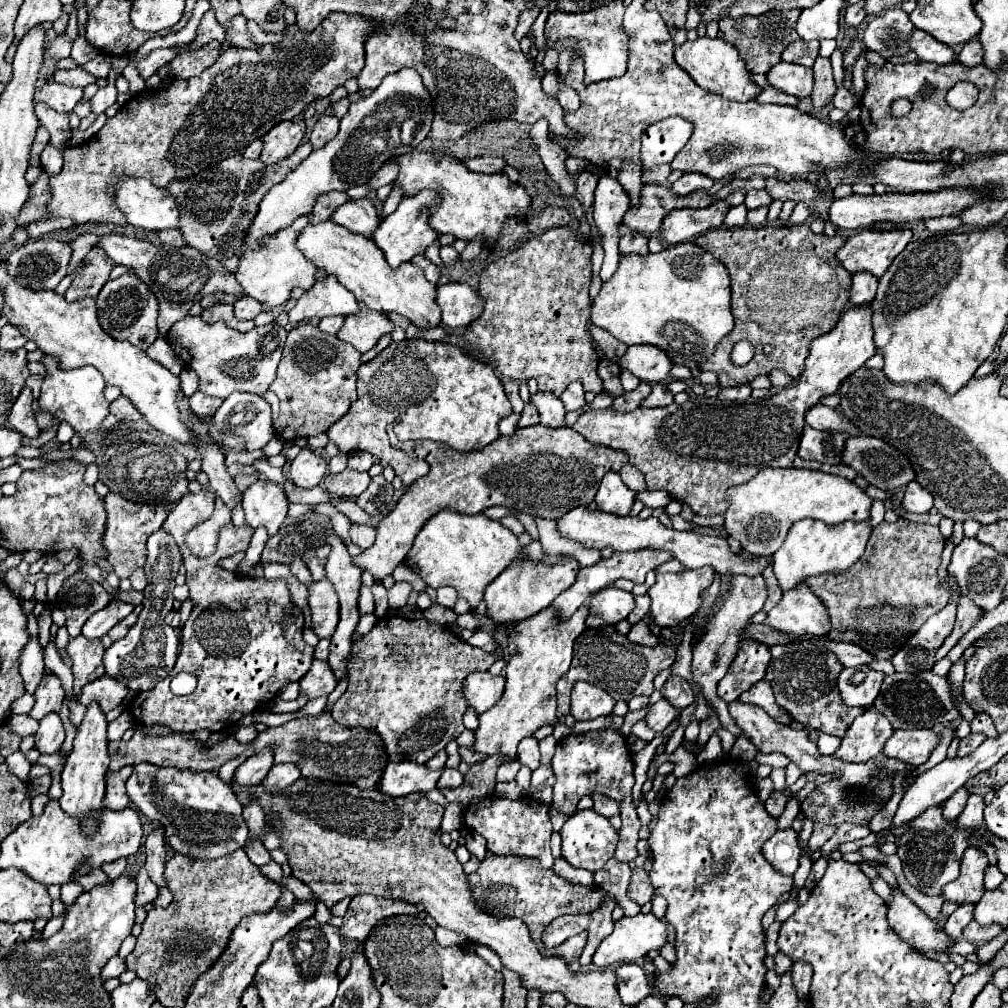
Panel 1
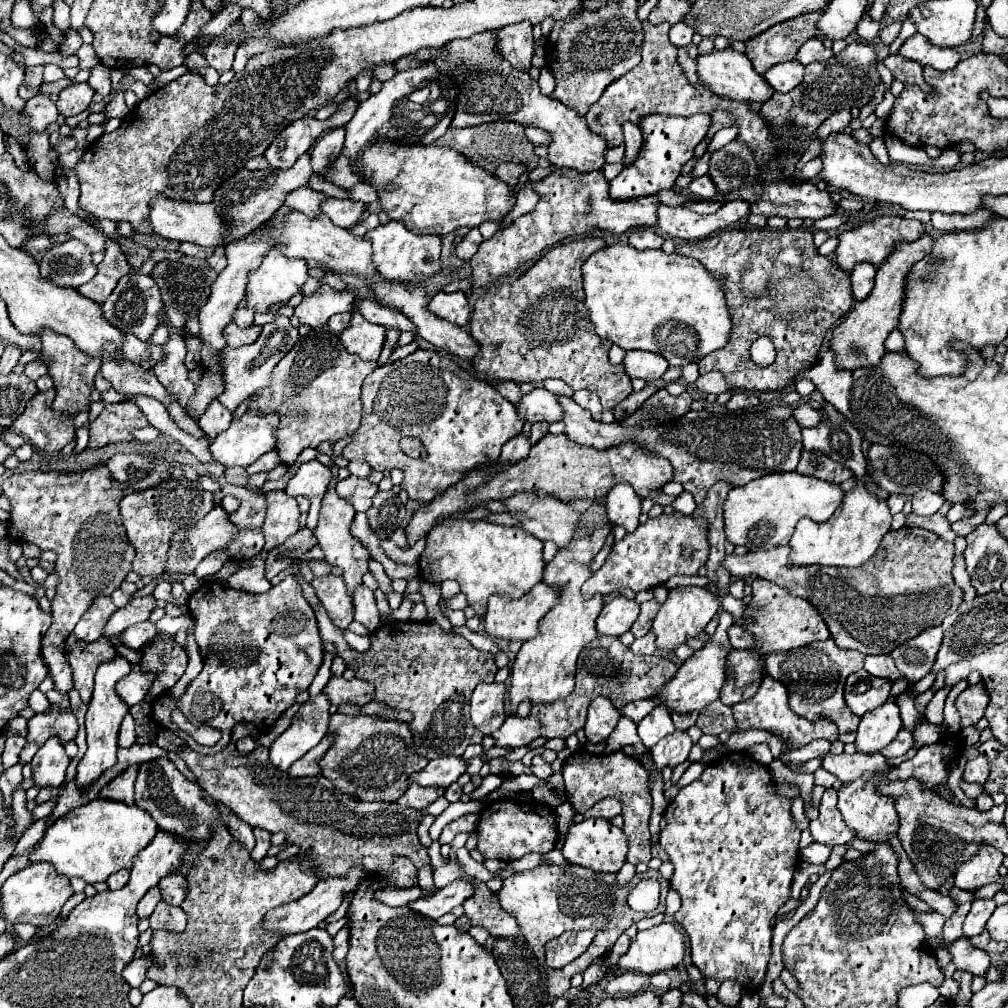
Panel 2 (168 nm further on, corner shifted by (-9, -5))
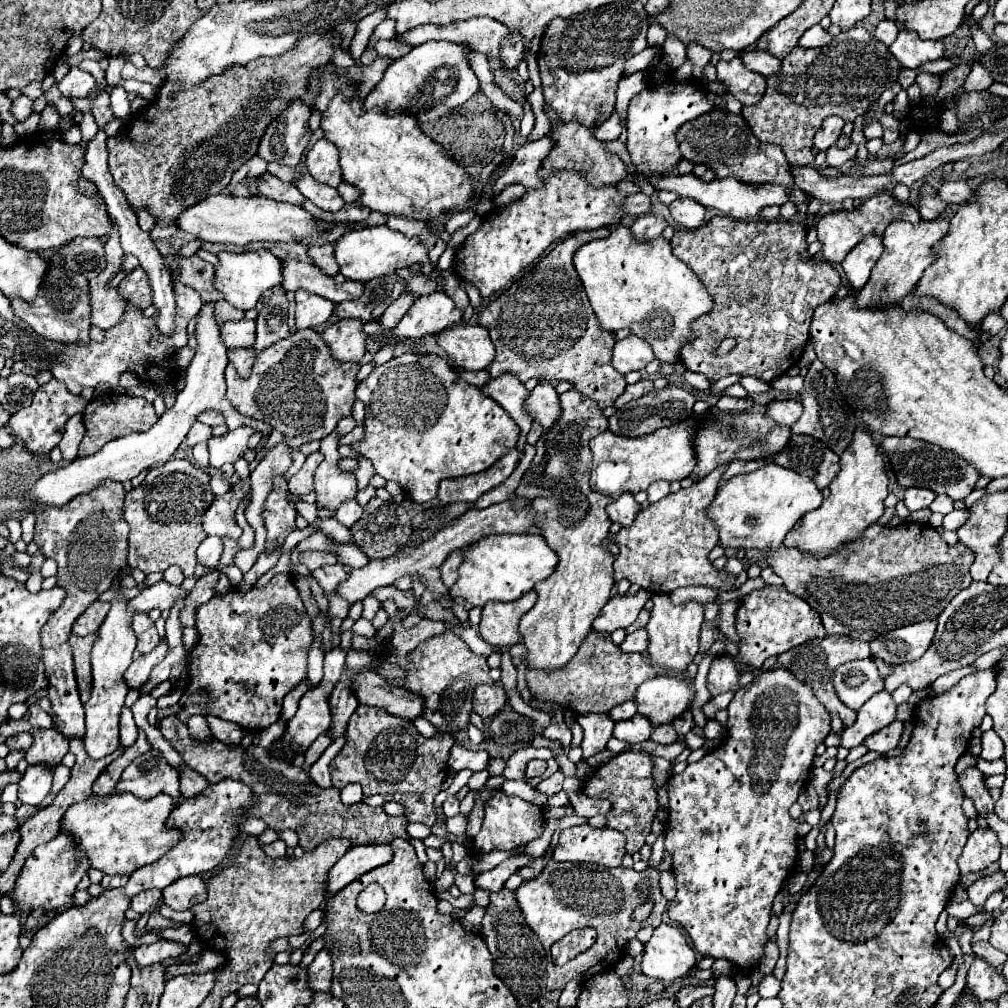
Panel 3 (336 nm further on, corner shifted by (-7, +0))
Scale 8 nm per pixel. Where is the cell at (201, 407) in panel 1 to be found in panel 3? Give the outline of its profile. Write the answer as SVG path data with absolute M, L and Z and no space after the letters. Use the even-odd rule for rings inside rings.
M204 411L198 417L198 421L204 423L204 425L210 425L210 427L216 427L216 425L224 425L224 415L218 413L218 411Z

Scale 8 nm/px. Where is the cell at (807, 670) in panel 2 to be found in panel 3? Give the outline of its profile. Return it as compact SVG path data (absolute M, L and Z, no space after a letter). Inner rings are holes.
M834 635L834 637L822 637L822 639L814 639L814 641L808 641L804 645L798 645L786 653L780 653L776 657L776 663L780 663L784 669L788 669L790 673L794 673L794 677L808 685L812 689L812 693L816 695L816 699L830 711L830 713L838 713L838 717L842 719L844 727L850 727L856 719L856 713L846 707L836 691L834 691L834 685L832 685L832 679L834 679L834 671L838 665L846 663L846 661L854 661L854 659L864 659L864 657L872 657L870 653L870 647L864 643L864 641L856 641L856 639L850 639L848 635Z

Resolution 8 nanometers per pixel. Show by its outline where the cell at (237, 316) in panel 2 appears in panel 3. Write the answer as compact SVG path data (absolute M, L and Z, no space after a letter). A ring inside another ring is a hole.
M218 301L216 307L214 307L214 311L216 311L220 323L226 323L226 321L242 321L244 319L244 311L232 307L228 301Z

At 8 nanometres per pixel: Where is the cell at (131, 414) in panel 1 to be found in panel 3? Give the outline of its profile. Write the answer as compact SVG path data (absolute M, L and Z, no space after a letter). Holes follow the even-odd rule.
M108 391L100 397L96 397L94 401L90 401L90 405L84 411L84 427L86 427L86 435L80 443L78 455L92 455L94 451L100 451L110 439L118 439L122 435L128 433L142 433L148 431L154 423L158 421L158 415L154 413L154 405L148 403L142 397L130 397L124 393L116 393L116 391Z

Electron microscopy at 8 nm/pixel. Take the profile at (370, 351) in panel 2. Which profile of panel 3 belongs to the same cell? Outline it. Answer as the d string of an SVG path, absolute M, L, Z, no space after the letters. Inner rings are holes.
M340 319L322 331L334 359L358 363L364 357L368 335L362 331L362 327L362 319Z

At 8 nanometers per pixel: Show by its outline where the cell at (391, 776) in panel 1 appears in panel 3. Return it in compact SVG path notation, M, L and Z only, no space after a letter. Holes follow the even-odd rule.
M454 745L450 749L450 757L448 757L448 769L452 771L462 771L462 769L472 769L472 771L482 771L488 765L488 751L482 749L466 749L462 745Z

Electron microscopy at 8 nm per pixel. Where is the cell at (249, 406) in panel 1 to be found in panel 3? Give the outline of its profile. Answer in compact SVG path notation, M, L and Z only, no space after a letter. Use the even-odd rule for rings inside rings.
M240 425L238 429L228 431L228 433L220 435L220 437L212 437L208 441L210 467L220 469L226 463L236 463L240 457L244 457L246 451L258 451L260 447L264 447L266 445L266 437L264 435L260 435L260 443L254 449L248 447L248 441L250 441L250 437L254 433L258 433L254 427Z

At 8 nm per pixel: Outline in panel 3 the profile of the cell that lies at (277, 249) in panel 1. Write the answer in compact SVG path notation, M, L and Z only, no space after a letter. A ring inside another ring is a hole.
M258 249L258 251L250 251L250 253L220 253L218 255L220 263L216 265L216 283L214 287L218 291L224 293L226 301L242 311L254 309L258 297L272 289L274 285L282 285L282 269L284 263L268 249Z

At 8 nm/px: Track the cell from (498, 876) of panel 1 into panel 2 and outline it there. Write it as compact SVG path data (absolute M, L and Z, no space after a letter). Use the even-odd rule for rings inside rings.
M542 864L534 870L520 872L520 874L504 880L504 886L496 894L496 898L500 900L500 906L506 912L516 916L522 936L534 948L536 954L544 954L546 942L550 942L552 938L558 938L564 930L602 928L602 930L598 930L598 936L592 942L592 946L578 960L570 962L568 966L564 966L560 970L546 968L546 972L548 972L548 993L551 996L554 996L554 998L564 996L570 990L570 978L578 972L584 972L594 960L604 956L614 946L618 936L624 930L628 930L632 924L636 924L642 918L656 916L656 914L666 910L664 900L666 900L666 894L670 890L670 882L664 880L658 870L650 870L650 874L644 874L642 878L646 878L646 876L652 876L662 884L662 906L658 906L654 912L634 912L626 902L630 886L618 886L616 874L596 874L590 868L582 868L582 866L576 866L576 864L566 864L566 866ZM580 910L606 910L606 918L604 918L604 914L580 916L582 914Z

